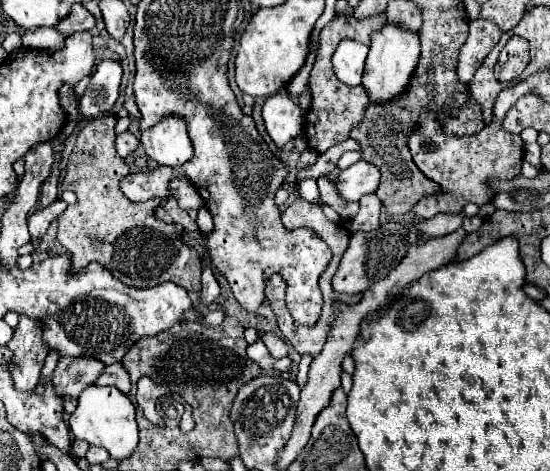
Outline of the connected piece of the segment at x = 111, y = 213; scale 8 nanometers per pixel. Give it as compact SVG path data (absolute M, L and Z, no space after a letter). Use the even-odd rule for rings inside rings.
M114 116L90 120L80 130L76 148L64 170L62 190L70 190L78 196L78 202L68 206L58 218L58 240L72 254L72 272L80 272L96 260L106 270L114 272L120 282L132 288L174 282L188 292L200 292L200 256L194 248L182 242L180 224L166 224L154 216L160 198L136 204L122 194L120 176L126 176L130 168L116 154L114 126Z

